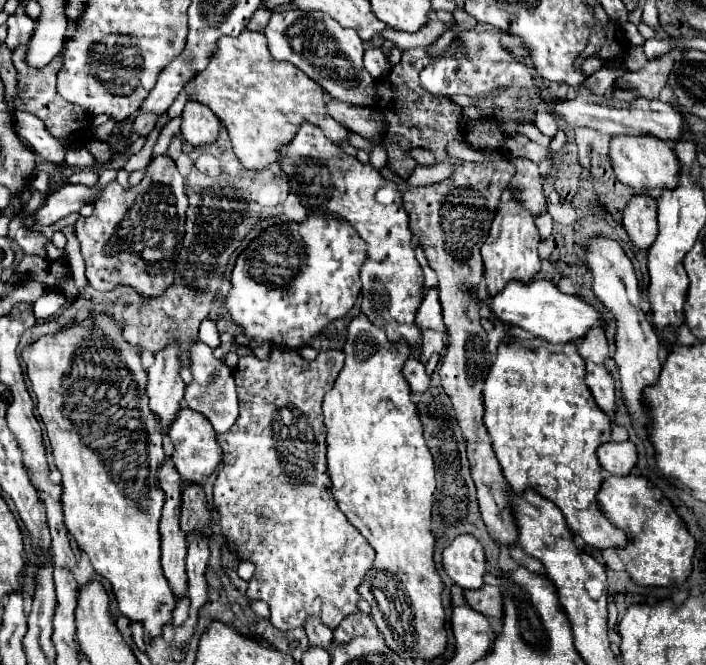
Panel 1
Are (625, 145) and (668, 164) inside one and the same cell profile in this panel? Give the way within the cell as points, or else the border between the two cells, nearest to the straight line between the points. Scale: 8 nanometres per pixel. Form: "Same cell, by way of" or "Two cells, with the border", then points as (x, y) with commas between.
Same cell, by way of (669, 169)

